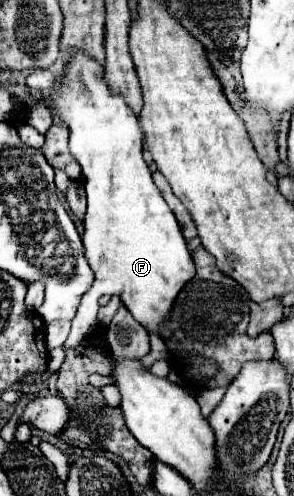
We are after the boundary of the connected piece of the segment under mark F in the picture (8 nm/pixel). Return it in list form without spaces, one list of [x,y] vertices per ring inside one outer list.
[[[71,48],[71,58],[63,68],[63,76],[57,76],[53,92],[45,100],[53,108],[53,114],[59,118],[59,122],[69,128],[69,152],[81,164],[83,170],[81,180],[87,190],[83,246],[85,258],[91,270],[95,272],[95,282],[81,298],[77,316],[73,318],[71,332],[63,344],[63,350],[79,346],[81,340],[90,336],[97,328],[98,300],[103,294],[119,296],[139,324],[163,336],[159,324],[169,314],[179,290],[195,276],[195,264],[191,260],[185,238],[171,208],[163,200],[159,188],[151,178],[151,170],[143,160],[143,132],[139,118],[131,112],[123,96],[111,92],[101,64],[77,48]]]

